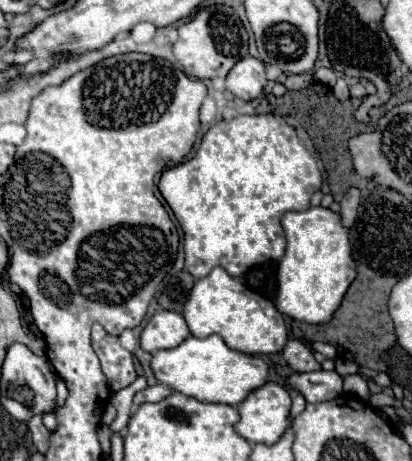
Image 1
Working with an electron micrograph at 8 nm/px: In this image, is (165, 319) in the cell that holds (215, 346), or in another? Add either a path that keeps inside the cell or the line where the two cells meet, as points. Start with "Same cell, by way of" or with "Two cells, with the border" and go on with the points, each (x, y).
Two cells, with the border (151, 353), (157, 352), (158, 350), (176, 348), (176, 346), (179, 346), (184, 340), (186, 340), (188, 336), (191, 335)

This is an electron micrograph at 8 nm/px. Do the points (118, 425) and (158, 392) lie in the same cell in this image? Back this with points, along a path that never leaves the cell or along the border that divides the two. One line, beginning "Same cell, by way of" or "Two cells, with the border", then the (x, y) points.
Two cells, with the border (134, 408), (134, 396), (140, 390), (147, 388), (147, 385)

